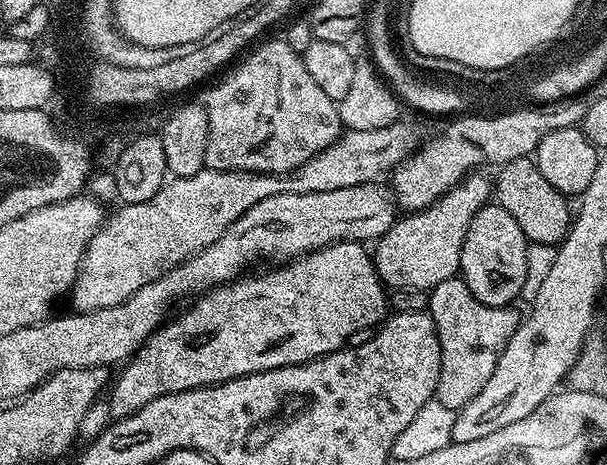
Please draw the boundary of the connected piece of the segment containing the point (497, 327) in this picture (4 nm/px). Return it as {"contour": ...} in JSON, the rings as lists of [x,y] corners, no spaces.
{"contour":[[[454,277],[443,281],[429,292],[429,316],[435,321],[441,346],[441,372],[435,398],[443,405],[454,409],[465,407],[479,392],[507,345],[517,331],[519,315],[512,306],[488,307],[479,302],[467,289],[464,279]]]}

